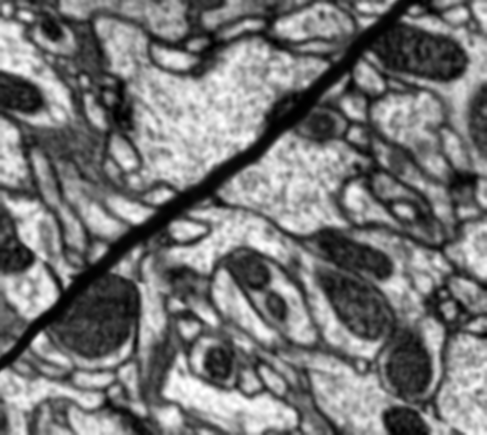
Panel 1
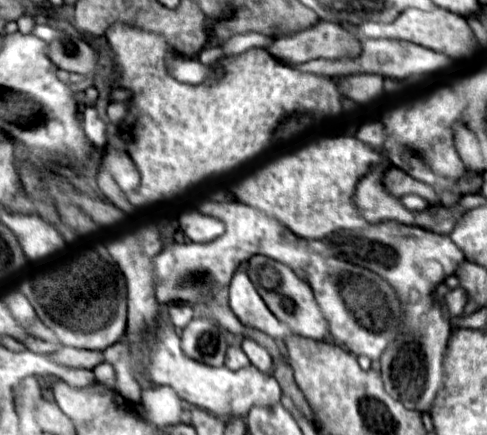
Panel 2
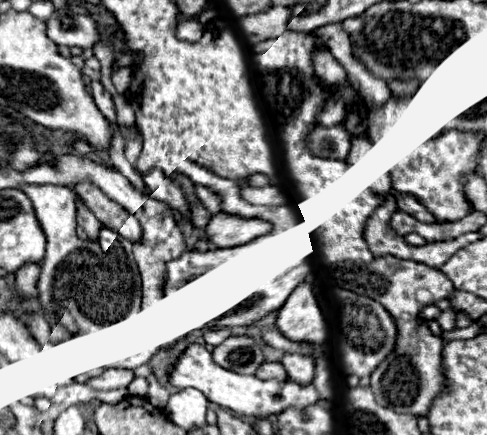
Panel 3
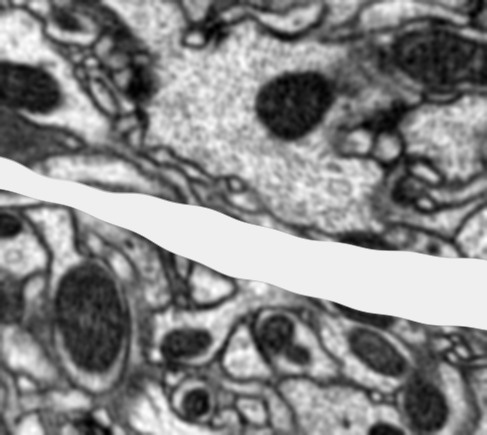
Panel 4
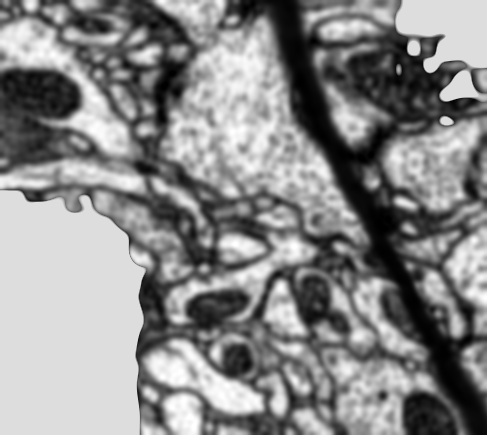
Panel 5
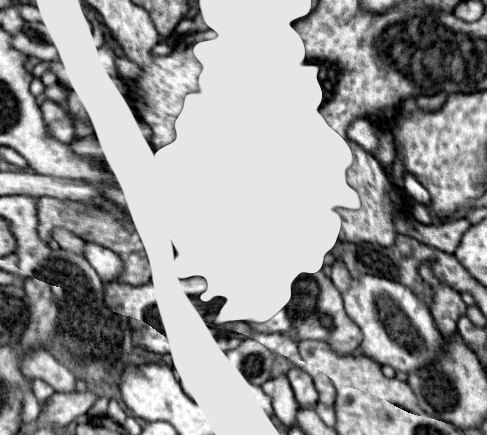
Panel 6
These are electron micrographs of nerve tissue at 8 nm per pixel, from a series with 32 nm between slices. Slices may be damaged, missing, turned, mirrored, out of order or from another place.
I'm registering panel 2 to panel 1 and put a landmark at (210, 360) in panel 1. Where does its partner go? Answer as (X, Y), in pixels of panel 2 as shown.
(199, 343)

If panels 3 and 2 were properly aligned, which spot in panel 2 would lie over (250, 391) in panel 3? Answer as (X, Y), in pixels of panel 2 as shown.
(223, 385)

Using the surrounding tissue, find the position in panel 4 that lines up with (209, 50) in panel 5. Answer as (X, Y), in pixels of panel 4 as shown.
(174, 62)

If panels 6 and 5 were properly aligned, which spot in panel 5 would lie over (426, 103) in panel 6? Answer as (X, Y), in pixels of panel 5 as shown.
(410, 128)

